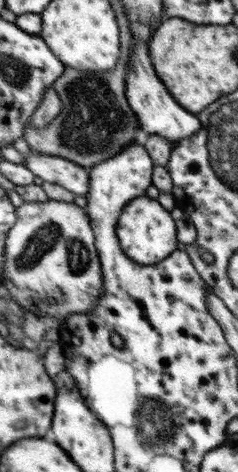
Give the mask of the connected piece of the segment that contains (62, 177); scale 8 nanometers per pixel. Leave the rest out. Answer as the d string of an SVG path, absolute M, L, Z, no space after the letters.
M30 151L24 157L24 166L35 177L62 185L75 196L86 196L89 171L70 160Z

